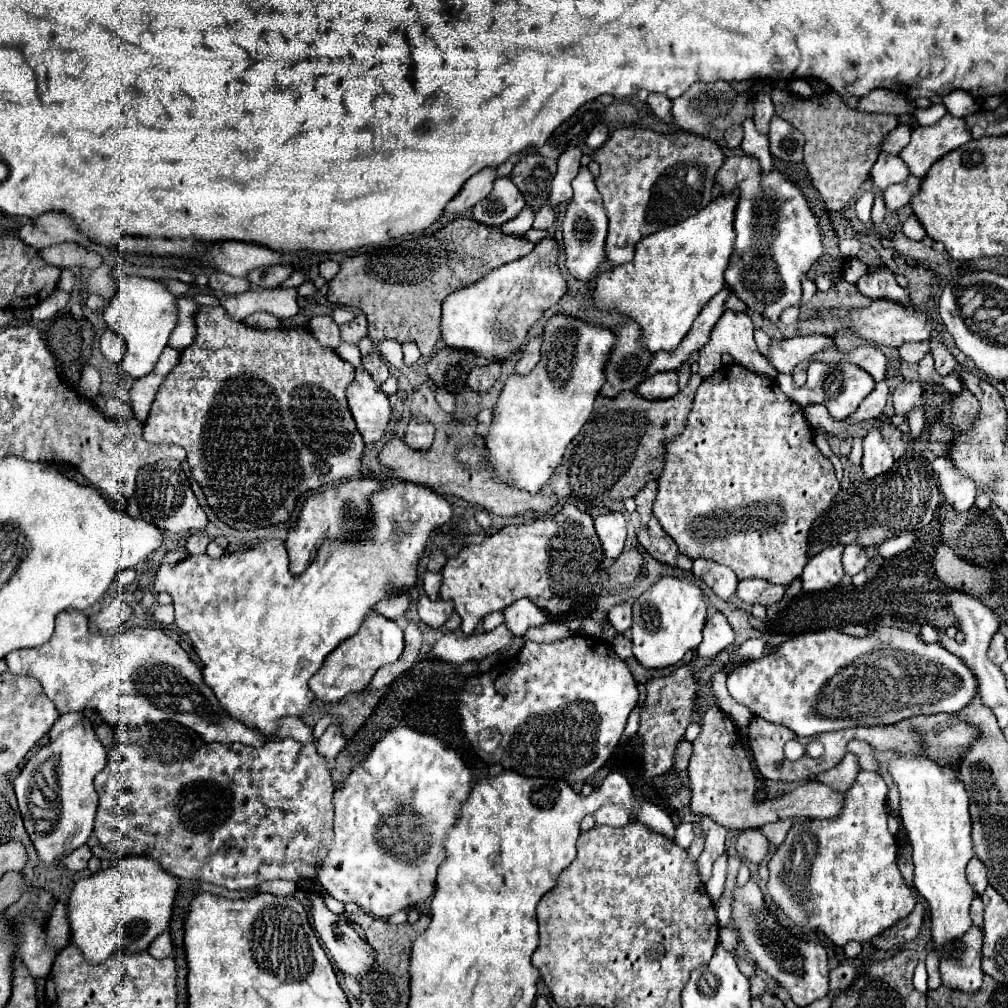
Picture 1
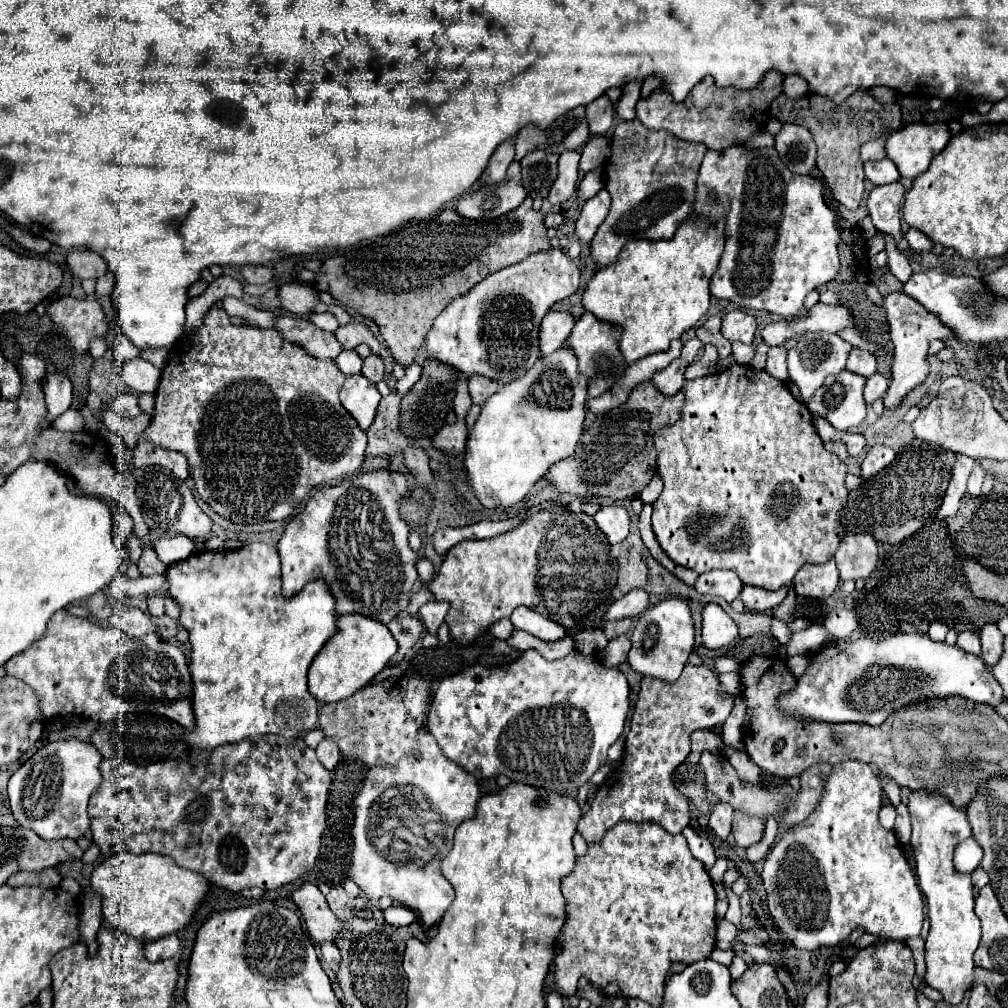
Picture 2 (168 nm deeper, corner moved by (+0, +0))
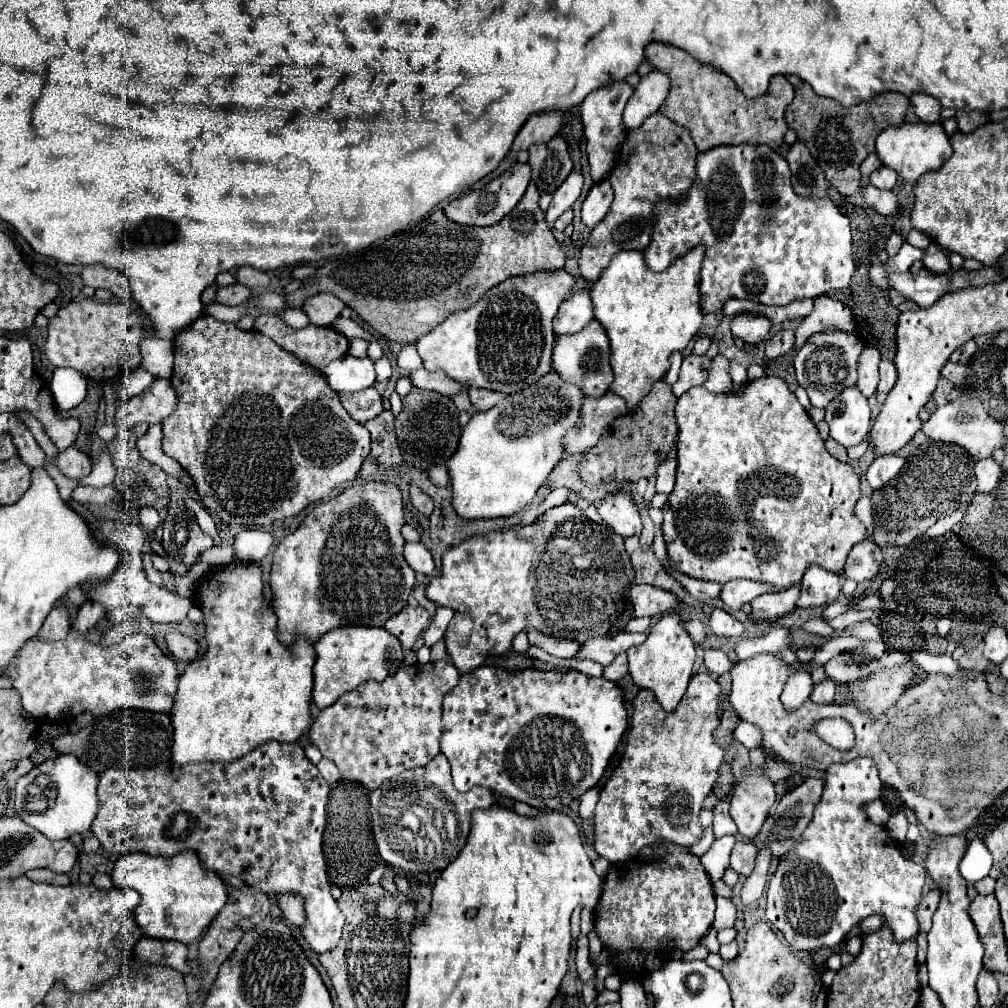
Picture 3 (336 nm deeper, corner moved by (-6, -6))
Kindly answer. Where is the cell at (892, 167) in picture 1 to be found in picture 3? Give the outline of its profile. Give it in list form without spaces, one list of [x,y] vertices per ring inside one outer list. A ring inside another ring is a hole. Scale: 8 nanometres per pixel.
[[[882,166],[880,170],[870,174],[870,182],[876,188],[882,188],[882,190],[892,190],[894,184],[896,184],[896,178],[898,178],[898,174],[892,168],[888,168],[888,166]]]

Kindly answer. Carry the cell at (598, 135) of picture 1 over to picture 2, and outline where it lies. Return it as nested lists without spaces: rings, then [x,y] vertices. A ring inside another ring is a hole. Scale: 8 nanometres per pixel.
[[[606,96],[596,98],[592,104],[586,106],[586,118],[592,136],[604,136],[612,128],[614,122],[614,106]]]

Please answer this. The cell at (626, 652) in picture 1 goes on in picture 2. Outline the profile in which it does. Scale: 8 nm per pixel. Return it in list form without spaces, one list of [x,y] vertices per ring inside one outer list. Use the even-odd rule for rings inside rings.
[[[618,636],[618,638],[610,640],[608,646],[604,648],[604,652],[602,652],[602,662],[608,664],[608,666],[618,666],[618,664],[622,664],[622,662],[626,662],[630,648],[632,648],[630,640],[628,640],[626,636]]]

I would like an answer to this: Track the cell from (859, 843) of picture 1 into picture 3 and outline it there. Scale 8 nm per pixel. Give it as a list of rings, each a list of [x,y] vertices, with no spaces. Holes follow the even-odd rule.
[[[854,758],[850,762],[832,764],[826,774],[824,794],[814,808],[814,816],[808,828],[802,832],[792,850],[782,856],[776,872],[770,878],[766,920],[784,934],[786,942],[794,950],[836,948],[846,940],[846,936],[858,922],[872,914],[882,914],[886,918],[896,940],[908,940],[910,936],[916,936],[916,906],[922,896],[926,868],[904,858],[896,842],[888,836],[886,828],[868,820],[866,802],[880,798],[882,790],[874,760]]]

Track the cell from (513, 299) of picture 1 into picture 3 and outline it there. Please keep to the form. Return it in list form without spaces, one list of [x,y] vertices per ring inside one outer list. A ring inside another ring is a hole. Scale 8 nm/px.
[[[564,270],[514,276],[510,280],[500,282],[470,310],[460,310],[460,312],[448,316],[438,328],[430,330],[416,342],[418,356],[422,358],[424,368],[428,372],[442,370],[448,378],[452,378],[464,386],[498,390],[504,394],[516,394],[516,392],[528,388],[530,384],[538,382],[544,374],[548,374],[552,370],[550,354],[552,354],[552,346],[554,346],[554,338],[556,338],[554,330],[552,330],[552,320],[554,320],[560,304],[570,296],[572,286],[574,286],[574,278]]]

